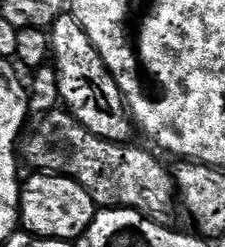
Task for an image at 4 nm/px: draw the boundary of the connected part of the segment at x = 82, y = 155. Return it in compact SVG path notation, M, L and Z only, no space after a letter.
M65 110L49 112L41 117L39 124L42 125L30 137L25 137L26 145L24 140L20 148L24 160L26 155L27 162L34 167L31 169L80 182L80 186L92 194L92 202L99 209L131 208L143 212L157 224L170 226L175 223L173 220L179 209L176 207L174 178L171 169L165 168L152 153L133 148L130 142L100 138Z

